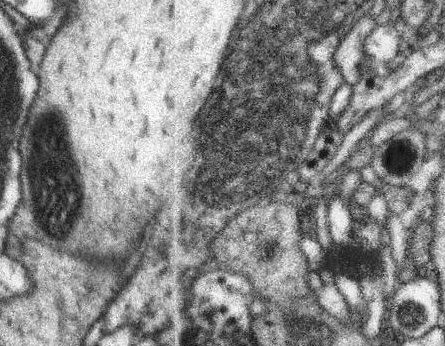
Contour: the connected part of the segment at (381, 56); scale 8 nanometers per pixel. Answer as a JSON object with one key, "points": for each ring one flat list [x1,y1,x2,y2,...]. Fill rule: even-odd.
{"points":[[388,22,384,25,379,25,367,39,366,51,367,54,374,60,394,61,402,49,402,38,398,29]]}

